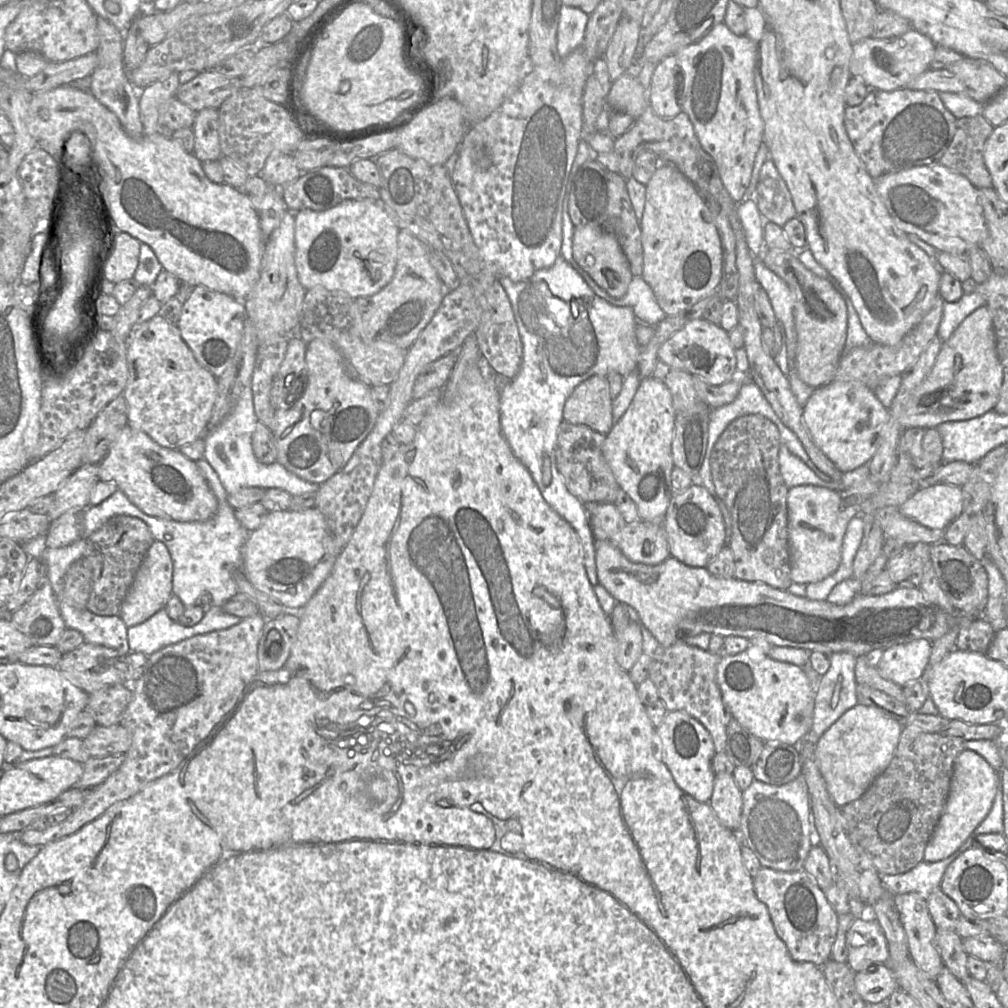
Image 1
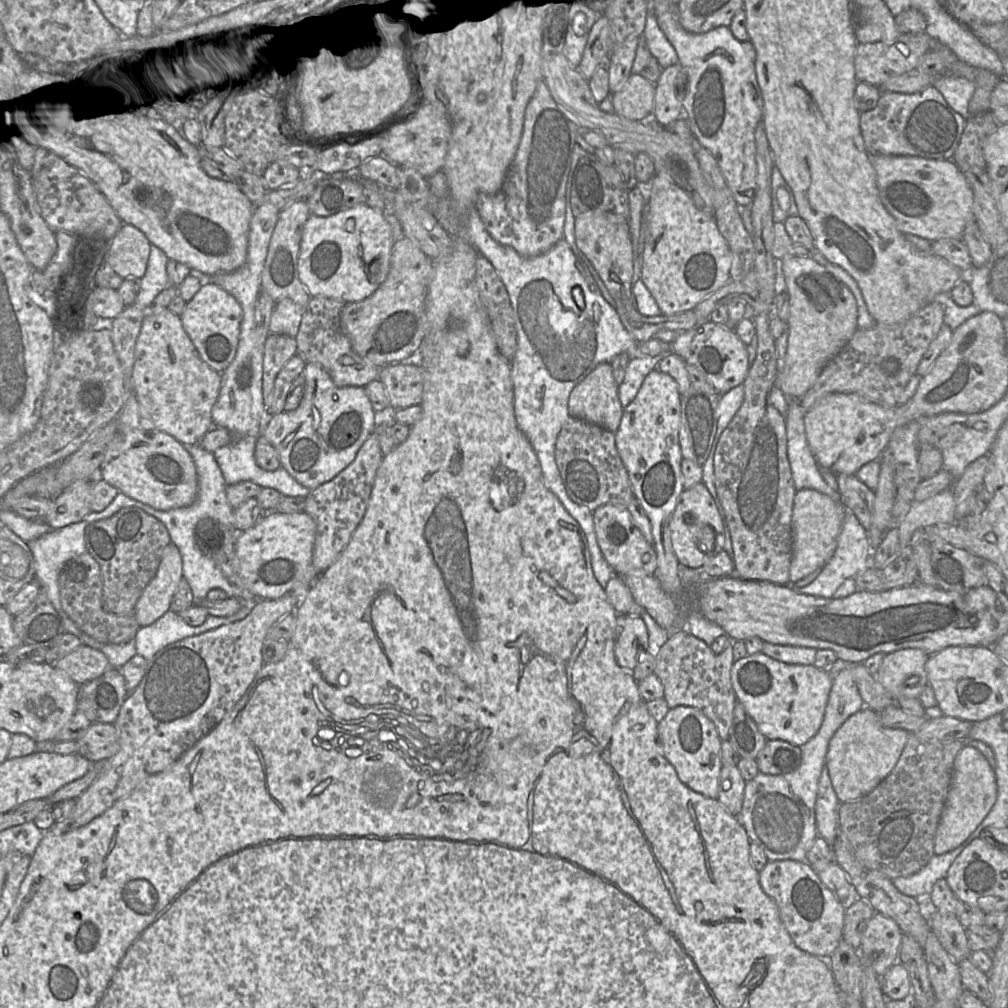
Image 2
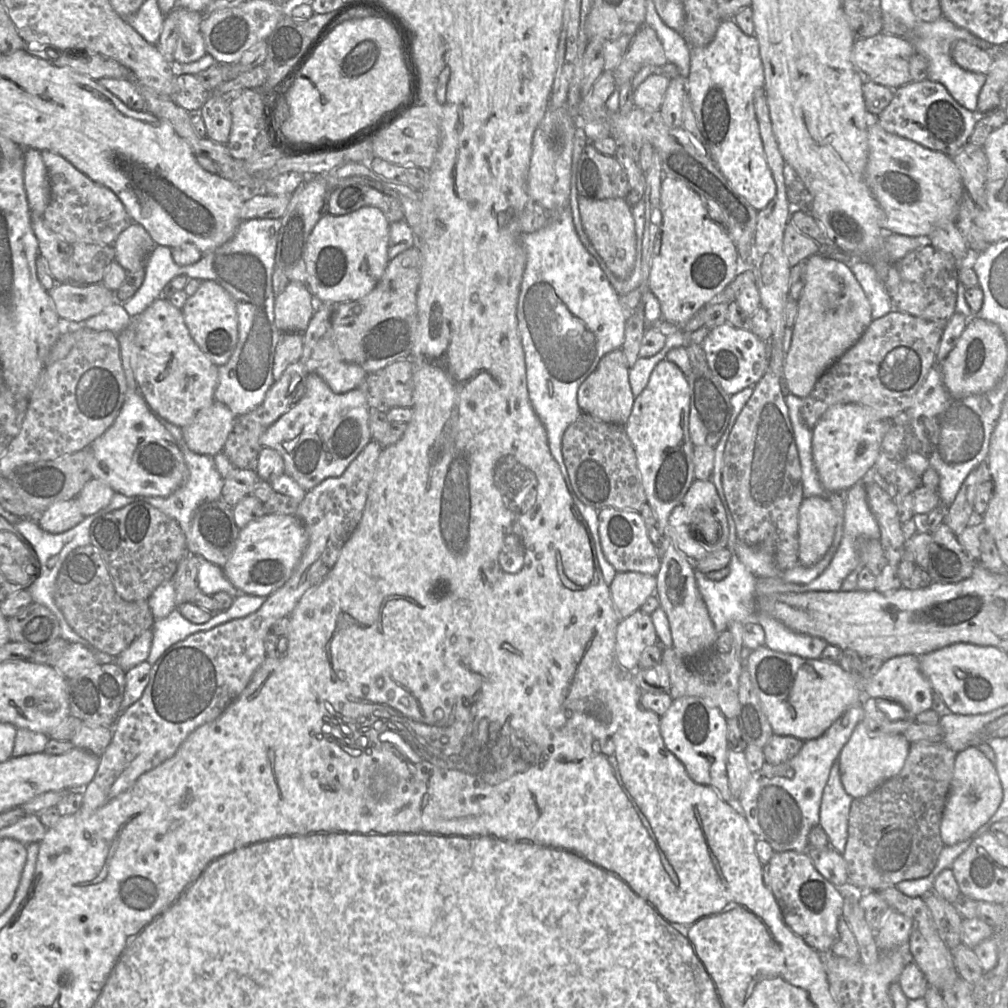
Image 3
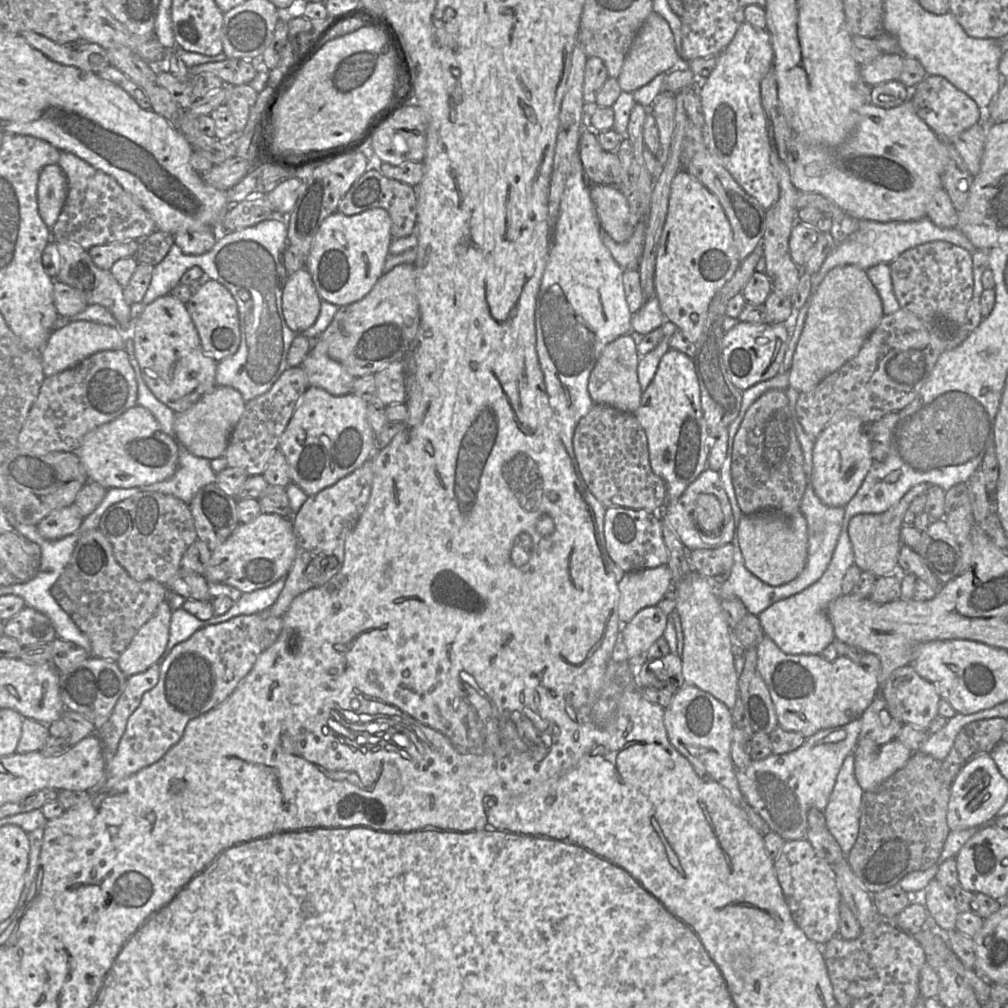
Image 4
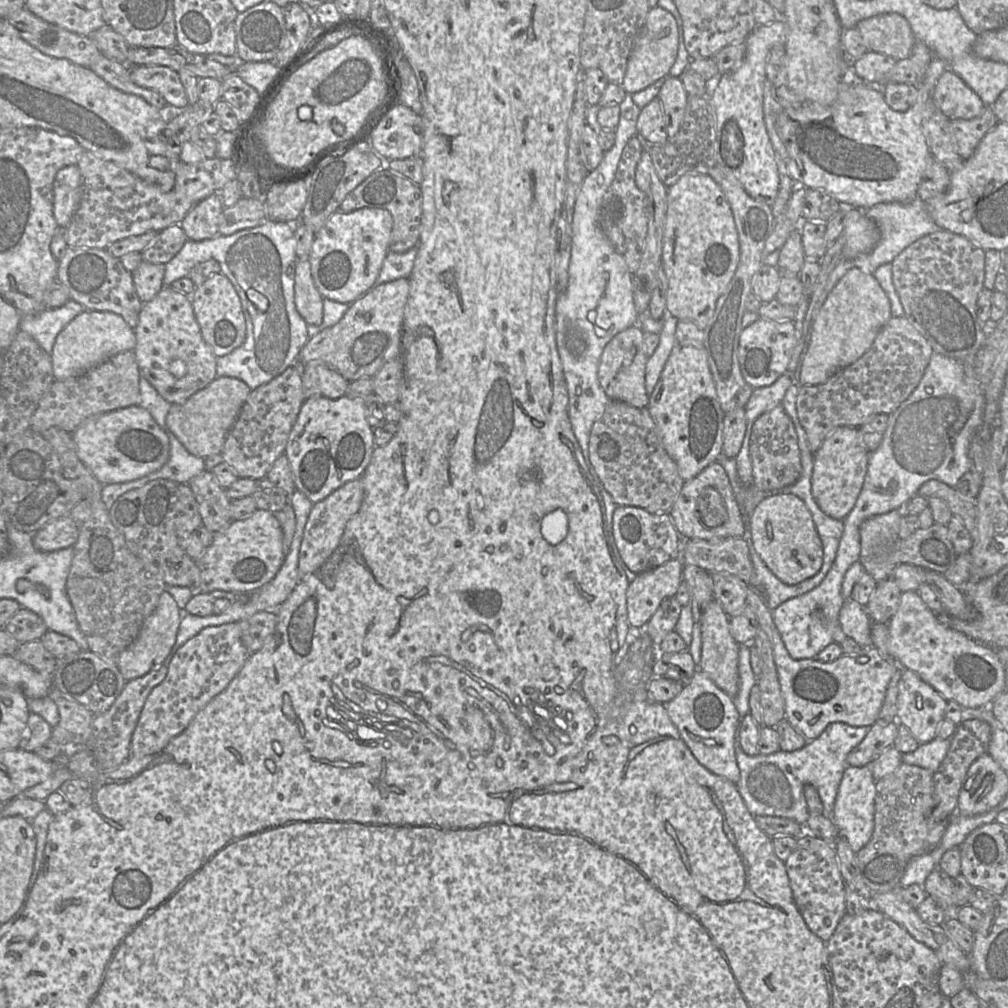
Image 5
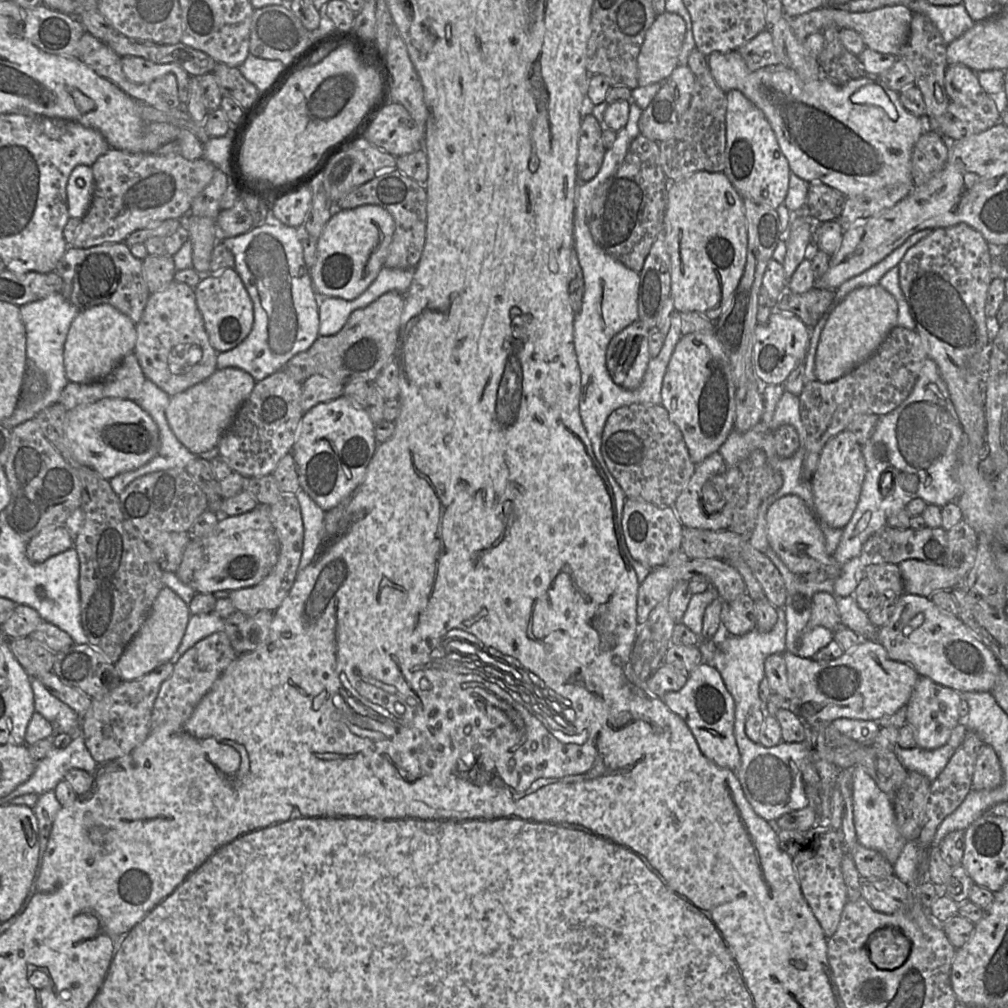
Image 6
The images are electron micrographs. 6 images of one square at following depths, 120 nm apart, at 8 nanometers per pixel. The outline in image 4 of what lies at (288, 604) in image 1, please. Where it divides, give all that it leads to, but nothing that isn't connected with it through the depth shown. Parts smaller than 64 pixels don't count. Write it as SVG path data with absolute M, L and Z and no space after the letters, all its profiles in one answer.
M260 513L248 523L239 523L224 543L212 551L203 576L207 582L220 583L249 593L266 588L291 569L297 550L297 538L291 517Z

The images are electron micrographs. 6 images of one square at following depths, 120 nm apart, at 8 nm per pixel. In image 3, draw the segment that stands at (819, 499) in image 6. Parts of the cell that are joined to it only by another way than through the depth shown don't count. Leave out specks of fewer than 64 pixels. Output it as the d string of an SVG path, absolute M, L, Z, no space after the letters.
M860 404L831 406L812 429L813 460L823 487L829 492L845 493L875 468L886 421Z

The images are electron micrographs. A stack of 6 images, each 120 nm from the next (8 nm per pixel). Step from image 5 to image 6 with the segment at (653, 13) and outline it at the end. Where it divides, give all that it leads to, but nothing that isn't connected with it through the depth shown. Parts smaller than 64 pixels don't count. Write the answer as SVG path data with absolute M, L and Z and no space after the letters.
M678 14L658 15L645 35L637 59L638 86L667 81L678 66L686 25Z

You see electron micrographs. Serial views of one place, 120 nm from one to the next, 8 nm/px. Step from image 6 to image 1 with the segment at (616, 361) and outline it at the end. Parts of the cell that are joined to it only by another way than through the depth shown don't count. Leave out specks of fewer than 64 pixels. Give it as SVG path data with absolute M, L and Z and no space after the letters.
M595 375L575 387L565 402L563 419L606 435L615 424L612 405L607 376Z

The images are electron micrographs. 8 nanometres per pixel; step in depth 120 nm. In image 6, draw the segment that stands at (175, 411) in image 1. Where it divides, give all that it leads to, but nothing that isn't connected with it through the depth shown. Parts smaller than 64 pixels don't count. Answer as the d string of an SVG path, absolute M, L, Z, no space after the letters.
M172 281L162 290L149 295L142 317L136 323L134 354L146 379L170 397L206 380L217 370L218 352L209 342L203 317L198 309L195 290L185 283Z

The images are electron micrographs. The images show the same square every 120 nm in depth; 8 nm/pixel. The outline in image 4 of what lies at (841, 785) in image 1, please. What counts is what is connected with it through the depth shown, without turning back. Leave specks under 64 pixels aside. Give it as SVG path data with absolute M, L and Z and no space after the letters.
M859 739L854 751L854 775L864 792L871 791L896 771L903 768L912 751L899 740L878 745Z

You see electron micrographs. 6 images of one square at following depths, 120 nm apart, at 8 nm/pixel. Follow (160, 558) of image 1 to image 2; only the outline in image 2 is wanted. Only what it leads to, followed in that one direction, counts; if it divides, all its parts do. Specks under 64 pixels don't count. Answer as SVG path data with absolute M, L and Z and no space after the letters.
M170 543L163 550L156 575L143 590L133 610L140 627L153 624L170 610L171 601L182 578L180 552Z

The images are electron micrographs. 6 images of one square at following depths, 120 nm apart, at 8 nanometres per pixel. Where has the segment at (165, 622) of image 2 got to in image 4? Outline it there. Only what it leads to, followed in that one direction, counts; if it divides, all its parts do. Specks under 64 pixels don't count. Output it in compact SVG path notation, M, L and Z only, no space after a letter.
M182 608L173 610L169 626L168 642L164 653L158 659L156 664L161 665L177 644L190 638L190 636L199 629L222 622L225 622L225 620L223 620L223 614L220 616L214 616L209 620L199 620Z

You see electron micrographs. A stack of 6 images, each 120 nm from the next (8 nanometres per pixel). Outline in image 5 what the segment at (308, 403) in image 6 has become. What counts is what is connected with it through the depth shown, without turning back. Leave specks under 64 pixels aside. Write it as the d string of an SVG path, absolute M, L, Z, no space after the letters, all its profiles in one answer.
M311 361L301 370L304 400L313 396L337 399L346 395L349 381L323 361Z

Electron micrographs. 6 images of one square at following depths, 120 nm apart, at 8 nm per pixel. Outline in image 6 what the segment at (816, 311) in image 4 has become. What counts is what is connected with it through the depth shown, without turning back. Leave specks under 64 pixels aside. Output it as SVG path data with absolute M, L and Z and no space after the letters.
M880 284L852 290L828 312L815 356L816 380L822 383L841 378L869 359L897 326L898 320L897 302Z

